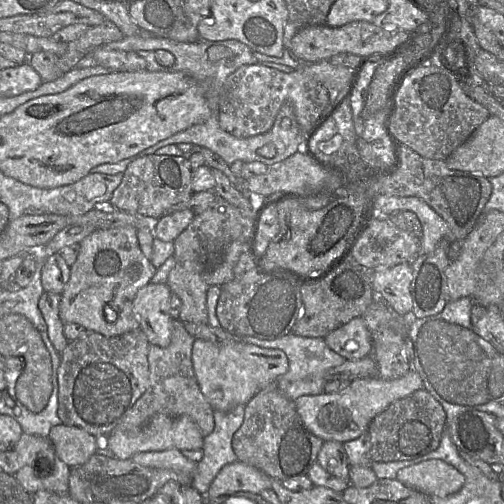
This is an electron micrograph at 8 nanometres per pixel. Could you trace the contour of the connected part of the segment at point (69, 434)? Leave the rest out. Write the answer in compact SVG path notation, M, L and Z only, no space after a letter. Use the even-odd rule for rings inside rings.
M64 424L53 426L48 439L57 456L70 468L85 464L98 447L108 447L107 436L95 437L81 428Z

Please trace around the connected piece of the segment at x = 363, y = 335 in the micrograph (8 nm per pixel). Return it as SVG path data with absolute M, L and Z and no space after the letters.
M362 316L333 330L324 339L331 350L346 360L364 358L374 350L374 335L367 328Z

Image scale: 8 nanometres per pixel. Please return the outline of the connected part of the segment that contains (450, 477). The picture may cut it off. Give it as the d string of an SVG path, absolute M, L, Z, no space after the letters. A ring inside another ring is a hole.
M439 459L402 468L397 480L429 497L441 498L458 492L465 483L465 477L456 468Z

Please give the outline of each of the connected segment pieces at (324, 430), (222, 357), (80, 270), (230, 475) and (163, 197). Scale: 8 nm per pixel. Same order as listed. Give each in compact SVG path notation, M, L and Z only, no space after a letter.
M411 369L406 375L385 380L377 375L353 380L344 390L336 393L322 392L295 400L297 412L305 426L323 441L345 443L368 431L372 420L390 404L423 388L421 376Z
M196 339L192 348L192 364L203 395L213 410L221 412L246 405L259 391L289 369L287 356L282 350L262 348L239 339L221 347Z
M132 226L96 229L80 242L76 261L70 266L70 277L61 294L59 316L63 323L80 324L84 329L112 337L139 328L133 300L139 289L151 282L157 268L140 249L137 229Z
M239 460L225 465L211 483L206 494L207 500L245 491L259 494L271 488L272 478L255 466Z
M149 154L135 158L123 173L118 188L110 198L110 206L134 215L159 219L172 213L172 207L187 202L194 191L192 175L194 169L189 158L185 156Z

